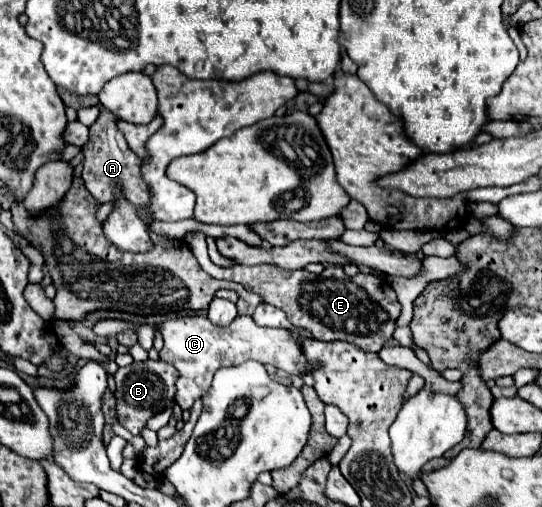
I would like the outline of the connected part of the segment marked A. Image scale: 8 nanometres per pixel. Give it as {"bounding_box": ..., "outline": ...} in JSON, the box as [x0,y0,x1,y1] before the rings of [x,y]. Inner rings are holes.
{"bounding_box":[82,107,150,207],"outline":[[[102,107],[96,123],[90,125],[90,139],[82,147],[84,149],[84,169],[82,169],[84,185],[92,193],[92,197],[100,203],[114,201],[112,197],[116,195],[116,191],[120,191],[132,205],[148,207],[150,205],[150,189],[148,189],[148,183],[144,183],[142,173],[140,173],[142,161],[138,159],[138,155],[132,153],[132,149],[128,147],[122,131],[118,129],[116,123],[118,123],[118,117],[112,115],[112,111]]]}

